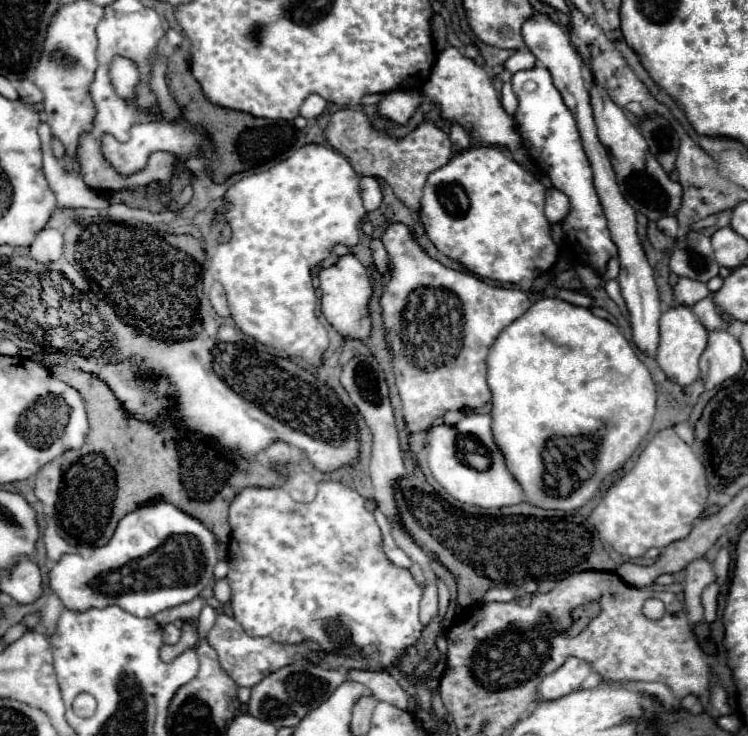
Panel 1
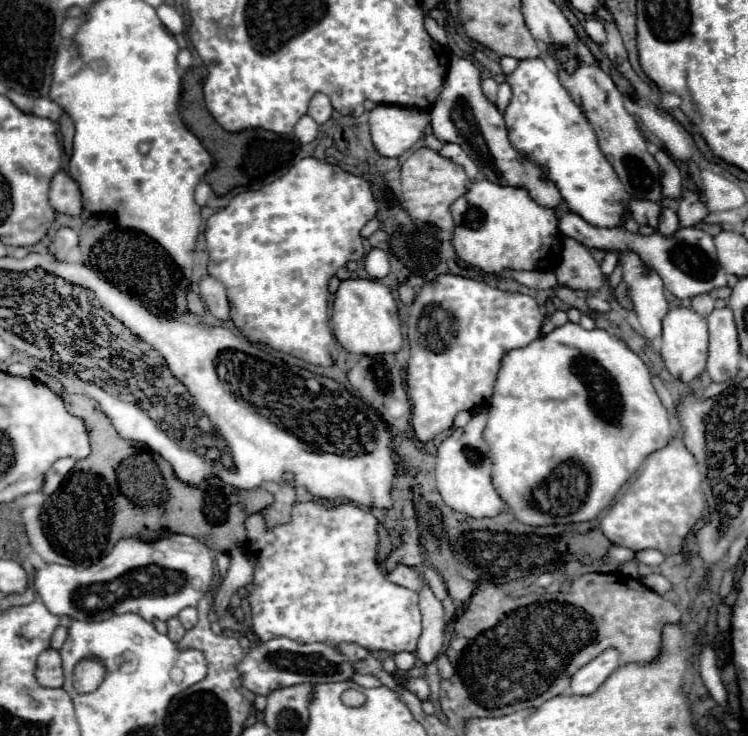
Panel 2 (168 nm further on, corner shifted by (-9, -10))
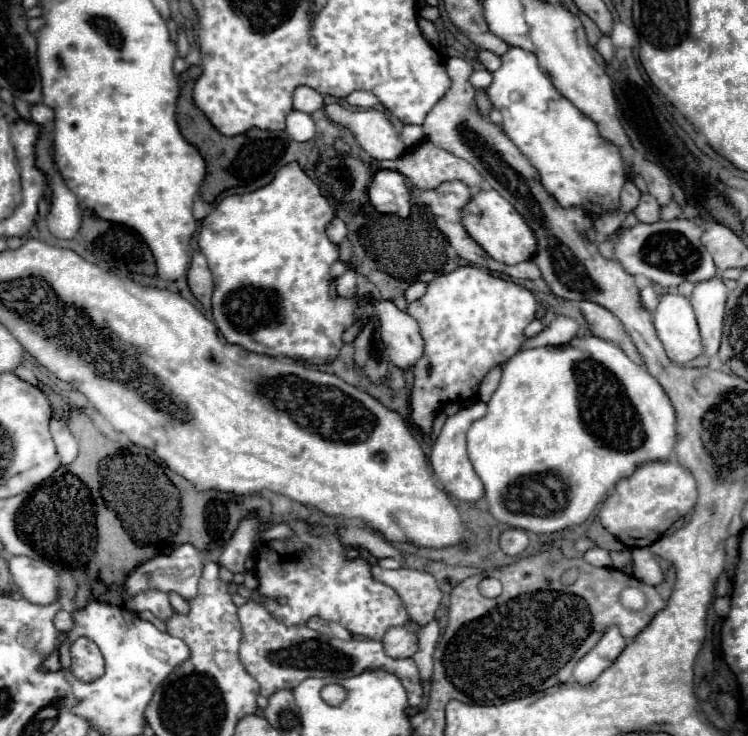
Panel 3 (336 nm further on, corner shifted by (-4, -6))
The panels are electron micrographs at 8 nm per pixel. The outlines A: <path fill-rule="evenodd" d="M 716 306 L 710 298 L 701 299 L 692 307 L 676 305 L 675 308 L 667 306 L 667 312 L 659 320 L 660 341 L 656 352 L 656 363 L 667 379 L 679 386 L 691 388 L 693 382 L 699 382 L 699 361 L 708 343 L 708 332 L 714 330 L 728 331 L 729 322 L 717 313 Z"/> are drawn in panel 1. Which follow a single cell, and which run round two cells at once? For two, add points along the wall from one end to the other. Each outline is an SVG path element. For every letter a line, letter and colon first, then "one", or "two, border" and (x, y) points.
A: two, border (692, 307), (692, 312), (708, 331)

